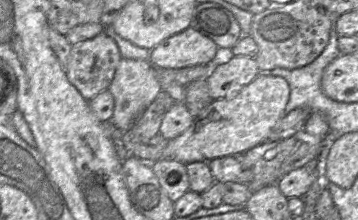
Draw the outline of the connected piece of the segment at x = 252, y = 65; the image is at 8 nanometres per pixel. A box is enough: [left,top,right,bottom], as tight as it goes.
[206,56,260,100]

